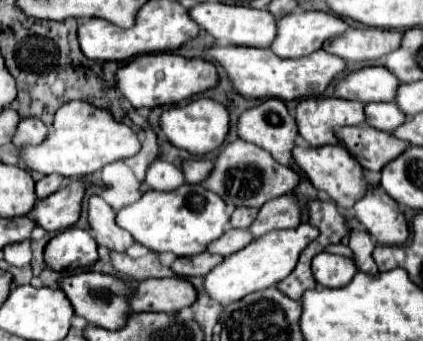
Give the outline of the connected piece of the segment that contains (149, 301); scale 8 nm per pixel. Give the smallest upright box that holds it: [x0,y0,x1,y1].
[129,277,197,313]

